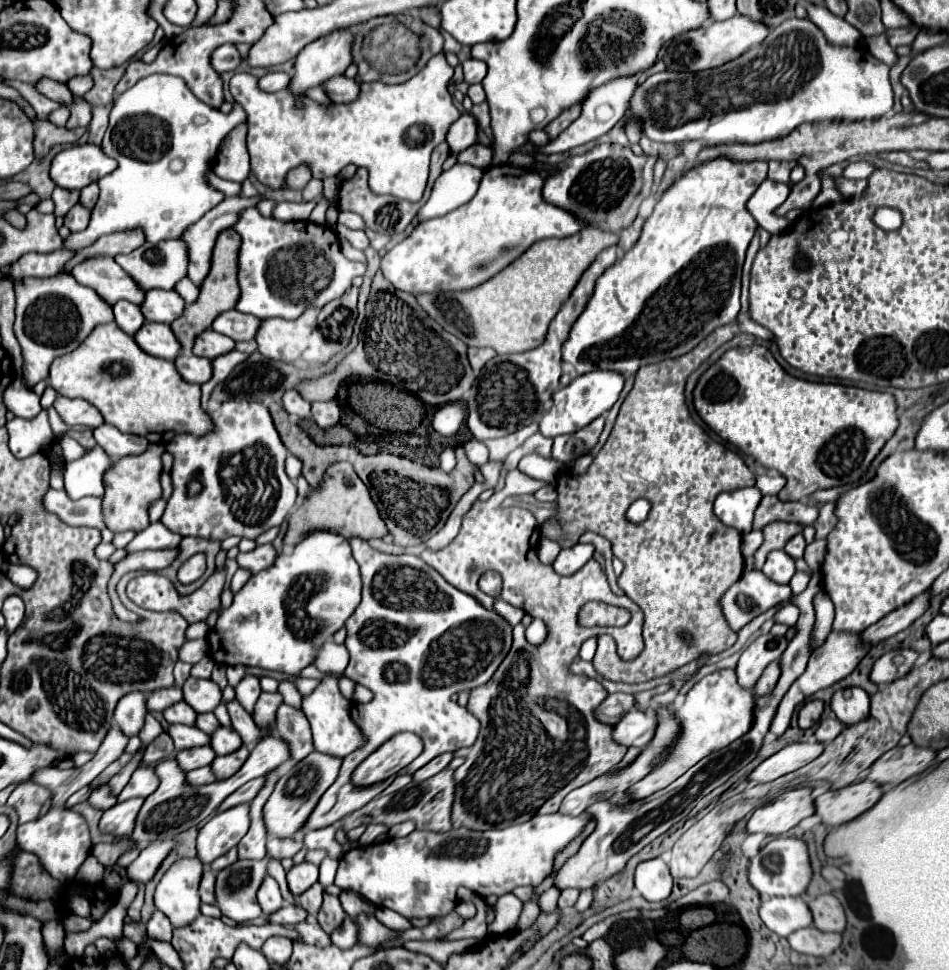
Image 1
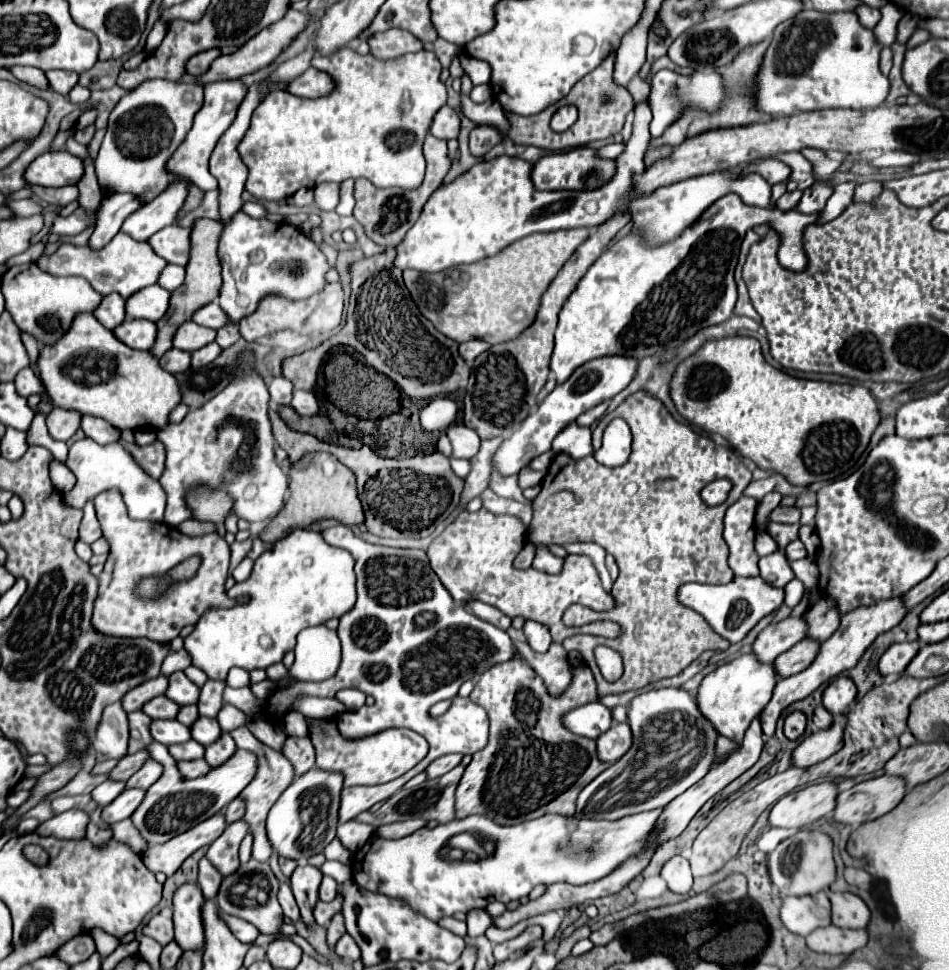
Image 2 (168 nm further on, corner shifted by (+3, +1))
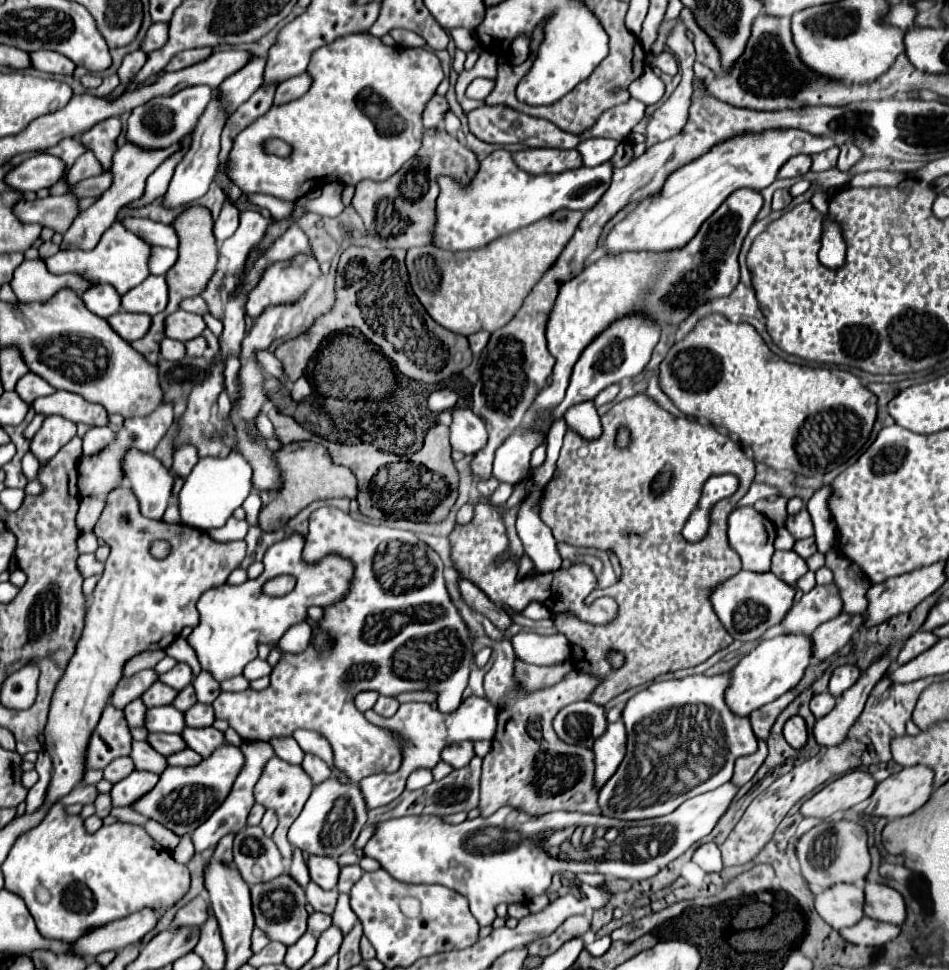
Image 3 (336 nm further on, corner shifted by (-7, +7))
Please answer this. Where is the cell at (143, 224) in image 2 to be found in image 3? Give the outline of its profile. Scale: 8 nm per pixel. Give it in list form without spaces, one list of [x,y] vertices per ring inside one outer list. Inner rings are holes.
[[[215,88],[213,90],[213,96],[211,96],[211,102],[207,104],[205,112],[201,114],[195,130],[191,132],[191,146],[189,150],[183,154],[181,162],[177,164],[175,168],[175,174],[171,178],[171,184],[169,184],[169,190],[165,194],[165,206],[185,206],[185,204],[191,204],[195,200],[199,200],[207,190],[209,190],[209,184],[213,182],[213,176],[217,172],[217,154],[219,154],[219,136],[221,136],[221,130],[227,122],[229,114],[223,106],[223,100],[219,96],[219,90]]]

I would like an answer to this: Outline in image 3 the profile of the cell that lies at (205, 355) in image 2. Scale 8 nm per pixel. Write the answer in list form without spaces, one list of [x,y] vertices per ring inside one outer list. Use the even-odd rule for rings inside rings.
[[[197,336],[197,338],[189,340],[189,342],[185,342],[187,356],[191,356],[191,358],[195,358],[195,356],[203,356],[205,348],[207,348],[207,342],[205,342],[205,338],[203,338],[203,336]]]

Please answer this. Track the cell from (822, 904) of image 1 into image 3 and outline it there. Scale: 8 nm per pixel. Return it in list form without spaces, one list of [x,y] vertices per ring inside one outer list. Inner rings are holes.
[[[867,884],[865,886],[865,916],[901,926],[905,922],[907,910],[903,896],[885,884]]]

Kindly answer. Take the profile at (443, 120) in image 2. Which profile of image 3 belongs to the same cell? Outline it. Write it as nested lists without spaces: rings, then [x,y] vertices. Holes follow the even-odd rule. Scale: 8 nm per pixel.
[[[435,94],[427,104],[425,104],[425,110],[421,114],[423,118],[423,126],[425,128],[439,128],[443,124],[443,114],[449,110],[449,104],[443,96]]]

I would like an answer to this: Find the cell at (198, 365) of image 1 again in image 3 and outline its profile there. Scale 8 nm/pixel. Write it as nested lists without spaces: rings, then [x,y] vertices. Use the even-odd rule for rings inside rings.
[[[163,338],[161,340],[161,358],[177,362],[183,356],[185,356],[183,342],[177,342],[177,340],[171,340],[171,338]]]

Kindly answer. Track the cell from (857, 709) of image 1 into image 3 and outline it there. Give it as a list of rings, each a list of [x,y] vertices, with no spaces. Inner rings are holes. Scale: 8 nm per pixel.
[[[843,664],[843,666],[837,666],[831,674],[831,680],[829,680],[829,692],[839,698],[845,688],[851,688],[861,676],[861,670],[853,664]]]

